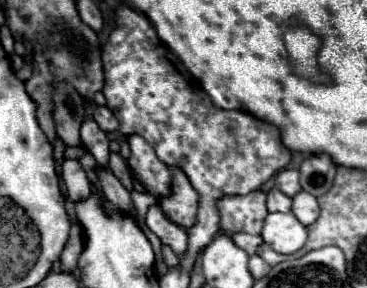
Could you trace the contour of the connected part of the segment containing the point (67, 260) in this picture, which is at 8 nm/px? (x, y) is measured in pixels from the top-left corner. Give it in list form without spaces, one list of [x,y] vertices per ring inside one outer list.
[[[74,224],[72,230],[70,230],[70,240],[60,256],[60,266],[62,266],[62,272],[74,272],[76,270],[76,264],[78,264],[78,258],[84,250],[84,230]]]

